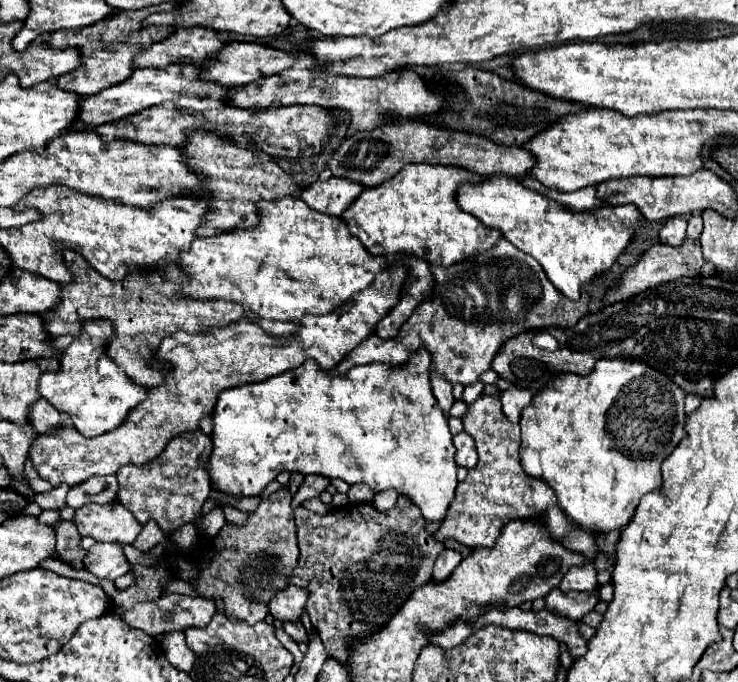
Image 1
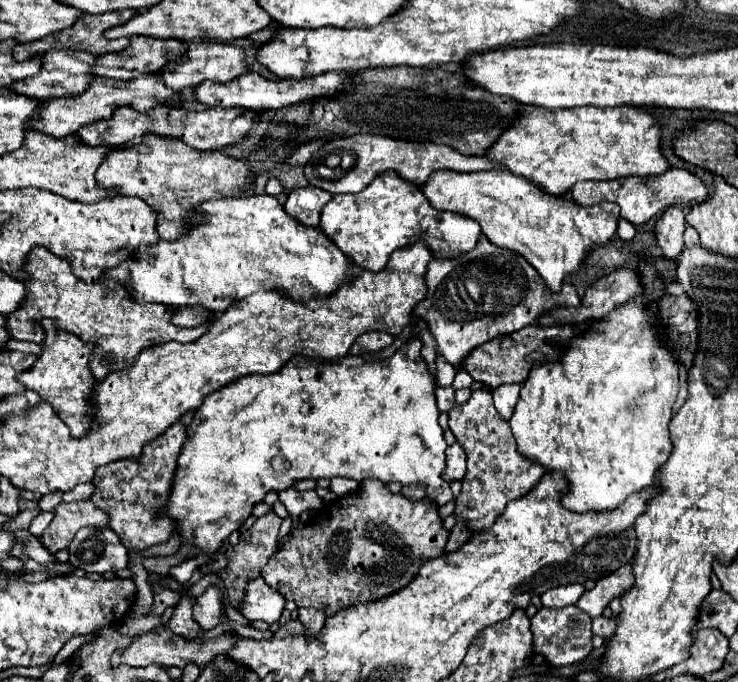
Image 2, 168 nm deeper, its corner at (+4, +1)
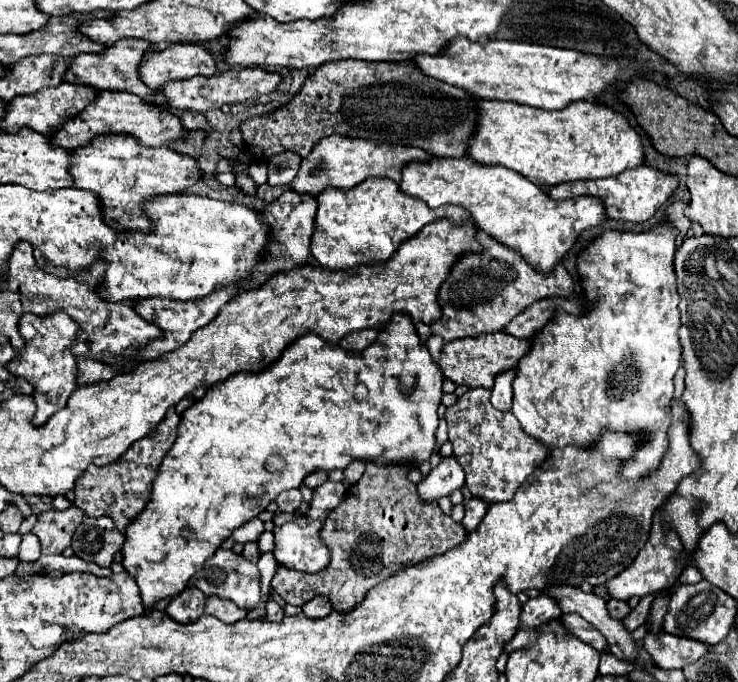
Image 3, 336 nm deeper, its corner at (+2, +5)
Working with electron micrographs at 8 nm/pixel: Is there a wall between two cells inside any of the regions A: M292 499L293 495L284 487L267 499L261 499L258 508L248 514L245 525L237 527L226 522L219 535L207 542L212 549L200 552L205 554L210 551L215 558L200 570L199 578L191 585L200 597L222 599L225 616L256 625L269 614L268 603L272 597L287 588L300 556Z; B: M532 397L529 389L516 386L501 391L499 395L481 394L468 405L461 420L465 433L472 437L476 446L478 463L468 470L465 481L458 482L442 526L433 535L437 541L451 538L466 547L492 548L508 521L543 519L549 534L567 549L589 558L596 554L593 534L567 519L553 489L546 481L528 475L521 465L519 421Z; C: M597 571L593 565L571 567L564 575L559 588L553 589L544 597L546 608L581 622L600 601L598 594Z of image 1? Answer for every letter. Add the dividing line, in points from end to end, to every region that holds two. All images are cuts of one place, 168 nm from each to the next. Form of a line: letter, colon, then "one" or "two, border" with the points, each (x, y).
A: one
B: two, border (499, 395), (503, 414), (512, 422), (518, 424)
C: two, border (559, 587), (563, 592), (589, 591), (596, 588)

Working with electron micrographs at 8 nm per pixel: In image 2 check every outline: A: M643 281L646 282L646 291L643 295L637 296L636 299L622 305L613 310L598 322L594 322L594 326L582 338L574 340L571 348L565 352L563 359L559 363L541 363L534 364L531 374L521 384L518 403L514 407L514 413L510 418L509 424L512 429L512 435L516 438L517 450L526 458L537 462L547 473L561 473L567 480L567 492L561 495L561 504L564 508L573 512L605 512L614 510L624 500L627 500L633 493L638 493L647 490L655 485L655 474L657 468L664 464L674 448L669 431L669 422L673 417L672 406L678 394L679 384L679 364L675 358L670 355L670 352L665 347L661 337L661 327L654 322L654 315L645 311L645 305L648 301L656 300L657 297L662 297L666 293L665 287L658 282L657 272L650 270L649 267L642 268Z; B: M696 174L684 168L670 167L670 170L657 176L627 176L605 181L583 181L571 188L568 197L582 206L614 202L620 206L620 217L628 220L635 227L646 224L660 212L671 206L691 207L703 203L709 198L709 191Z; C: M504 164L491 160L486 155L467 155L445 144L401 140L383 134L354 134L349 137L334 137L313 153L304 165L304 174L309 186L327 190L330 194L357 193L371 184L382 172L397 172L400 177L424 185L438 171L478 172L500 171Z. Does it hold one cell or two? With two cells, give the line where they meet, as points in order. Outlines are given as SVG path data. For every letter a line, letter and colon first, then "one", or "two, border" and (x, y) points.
A: one
B: one
C: one

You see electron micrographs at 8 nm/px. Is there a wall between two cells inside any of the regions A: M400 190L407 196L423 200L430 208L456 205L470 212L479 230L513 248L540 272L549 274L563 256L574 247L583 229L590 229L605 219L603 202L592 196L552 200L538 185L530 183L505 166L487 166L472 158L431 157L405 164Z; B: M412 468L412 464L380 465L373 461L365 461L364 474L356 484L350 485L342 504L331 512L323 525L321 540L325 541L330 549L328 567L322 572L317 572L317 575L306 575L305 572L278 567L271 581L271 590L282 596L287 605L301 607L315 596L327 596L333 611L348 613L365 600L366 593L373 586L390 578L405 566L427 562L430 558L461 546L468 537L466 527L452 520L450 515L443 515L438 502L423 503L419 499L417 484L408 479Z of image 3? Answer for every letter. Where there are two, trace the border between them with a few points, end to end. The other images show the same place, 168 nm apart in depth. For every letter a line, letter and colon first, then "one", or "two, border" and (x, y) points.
A: one
B: one

